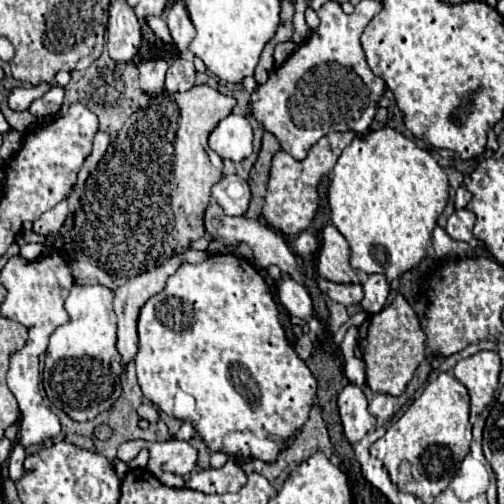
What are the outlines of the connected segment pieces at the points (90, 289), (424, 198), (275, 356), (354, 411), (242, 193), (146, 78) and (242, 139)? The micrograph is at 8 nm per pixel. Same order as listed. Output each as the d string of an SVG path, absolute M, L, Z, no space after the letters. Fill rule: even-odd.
M74 284L70 290L70 296L64 304L70 322L58 326L52 336L46 350L46 368L42 374L42 382L46 388L48 400L66 412L76 422L86 422L96 418L96 414L106 412L112 408L112 404L122 394L122 366L116 350L116 314L112 310L112 292L104 286L78 286Z
M380 128L370 132L364 140L356 138L342 150L334 166L328 202L334 226L352 248L352 268L364 274L384 274L386 280L392 282L426 256L432 230L448 204L448 176L430 152L418 148L410 138L392 128Z
M212 254L200 264L182 264L176 270L176 274L168 278L166 288L144 304L140 312L140 320L138 320L138 336L140 336L140 348L138 348L134 362L136 362L138 382L140 382L144 396L150 398L168 416L190 422L194 430L198 432L198 436L206 442L206 446L212 452L224 452L228 456L238 456L238 458L258 458L270 464L278 458L282 450L288 448L288 440L294 438L302 430L302 426L306 424L310 416L310 410L316 400L316 388L318 388L316 376L310 372L304 360L298 358L294 346L288 342L284 326L280 322L280 312L278 312L278 304L274 300L272 288L266 282L266 278L248 260L242 260L234 254Z
M348 384L338 398L344 436L350 444L360 442L368 430L376 424L376 418L368 412L368 402L356 384Z
M222 176L212 188L212 198L222 206L228 216L244 216L250 204L248 182L238 176Z
M154 58L154 60L142 62L142 64L138 64L138 70L140 70L140 88L148 96L164 90L164 76L166 76L166 70L168 70L166 60Z
M230 114L210 132L208 146L222 160L244 160L252 154L252 126L246 116Z

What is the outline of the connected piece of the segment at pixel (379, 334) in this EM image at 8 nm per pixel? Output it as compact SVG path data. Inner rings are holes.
M398 294L382 312L366 320L364 338L360 338L363 361L366 362L366 384L372 392L400 396L406 384L412 380L418 364L426 356L426 332L412 306L402 294ZM364 340L364 341L362 341Z

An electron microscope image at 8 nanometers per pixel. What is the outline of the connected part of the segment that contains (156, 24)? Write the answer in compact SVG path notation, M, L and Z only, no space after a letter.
M158 16L158 18L150 18L150 28L154 30L154 34L164 42L164 44L172 44L174 46L174 40L170 36L170 30L166 26L166 18L164 16Z

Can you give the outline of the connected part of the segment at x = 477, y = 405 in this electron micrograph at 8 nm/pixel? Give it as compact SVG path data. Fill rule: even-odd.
M482 350L466 360L460 360L454 368L454 376L468 388L470 394L470 414L478 416L494 398L500 376L498 352Z

